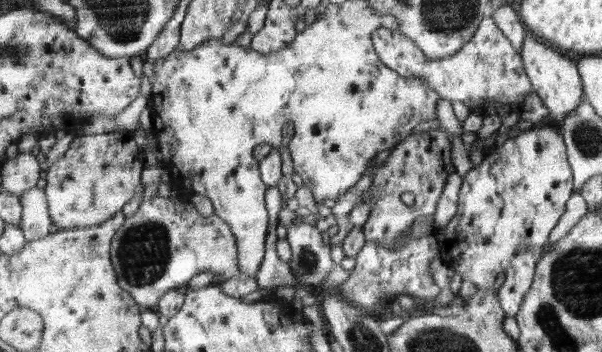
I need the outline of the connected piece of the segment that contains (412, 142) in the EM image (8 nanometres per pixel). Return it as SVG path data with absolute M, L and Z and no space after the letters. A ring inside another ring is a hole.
M440 128L430 129L421 133L410 134L404 141L398 143L396 147L387 152L384 164L376 170L374 182L369 188L371 194L372 209L369 217L364 223L364 233L366 233L367 243L382 243L384 247L394 250L401 250L408 242L408 229L416 223L418 217L428 217L435 215L437 212L436 205L442 197L446 188L448 177L456 171L454 163L452 163L452 141L450 141L450 133L440 130ZM404 193L414 195L414 203L406 205L402 201Z

